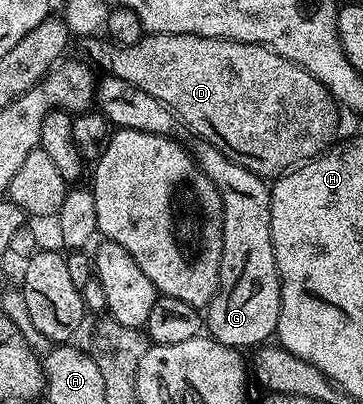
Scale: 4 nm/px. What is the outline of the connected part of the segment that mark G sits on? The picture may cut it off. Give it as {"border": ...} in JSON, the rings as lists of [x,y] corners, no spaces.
{"border":[[[199,143],[196,159],[199,166],[208,174],[208,178],[218,188],[222,199],[222,225],[224,226],[224,246],[220,258],[220,282],[216,294],[210,299],[208,311],[204,316],[204,324],[209,335],[216,342],[229,348],[239,350],[257,349],[265,345],[266,340],[278,331],[280,306],[282,305],[282,284],[278,281],[278,267],[272,250],[272,234],[270,233],[270,188],[263,177],[252,170],[232,162],[216,146]]]}

